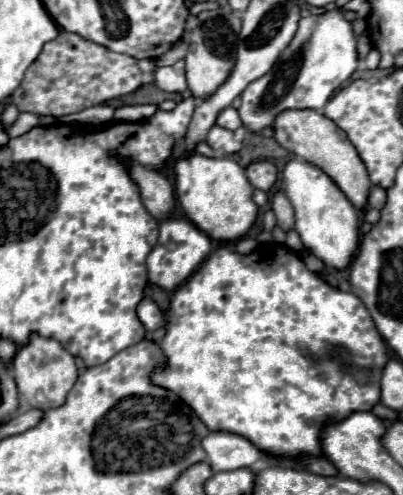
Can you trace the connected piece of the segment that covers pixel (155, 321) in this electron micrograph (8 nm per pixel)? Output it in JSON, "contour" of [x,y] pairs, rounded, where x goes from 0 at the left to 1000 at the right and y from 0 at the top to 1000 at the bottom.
{"contour":[[[367,600],[347,608],[347,616],[337,620],[337,632],[342,632],[342,644],[347,644],[347,653],[357,657],[357,665],[367,673],[387,669],[402,657],[402,628],[397,628],[397,620],[377,604],[367,604]]]}

